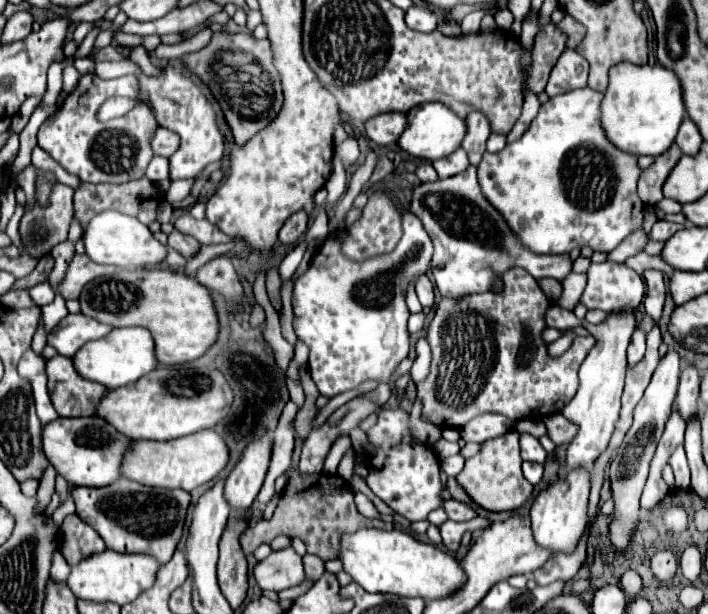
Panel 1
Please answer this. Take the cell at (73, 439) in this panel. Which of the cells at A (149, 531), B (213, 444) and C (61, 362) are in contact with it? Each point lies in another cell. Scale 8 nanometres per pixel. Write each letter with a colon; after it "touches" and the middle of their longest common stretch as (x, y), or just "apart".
A: touches (95, 486)
B: touches (122, 459)
C: touches (76, 416)

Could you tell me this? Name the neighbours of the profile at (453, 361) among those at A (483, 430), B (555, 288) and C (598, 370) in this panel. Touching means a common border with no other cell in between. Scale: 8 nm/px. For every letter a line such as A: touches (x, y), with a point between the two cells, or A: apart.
A: touches (490, 412)
B: touches (543, 291)
C: touches (578, 372)

